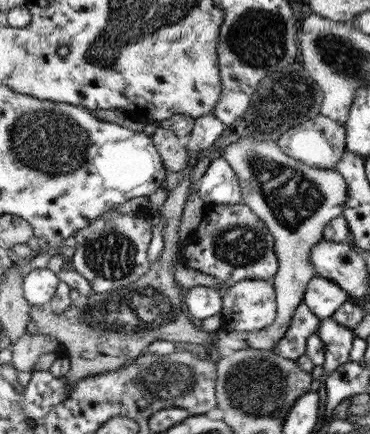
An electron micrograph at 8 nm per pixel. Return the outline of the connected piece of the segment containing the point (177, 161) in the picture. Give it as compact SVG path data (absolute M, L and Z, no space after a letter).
M159 127L152 139L155 140L155 147L159 155L163 156L169 171L178 173L192 163L184 144L185 140L178 138L170 129Z

